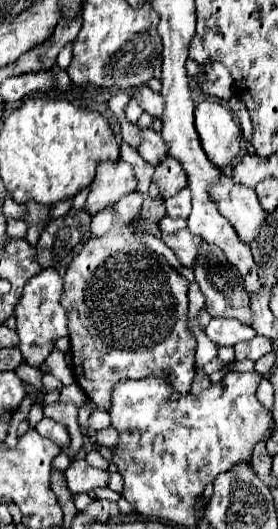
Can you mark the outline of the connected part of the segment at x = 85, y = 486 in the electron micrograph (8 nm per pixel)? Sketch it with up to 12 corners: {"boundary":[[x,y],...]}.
{"boundary":[[74,459],[64,471],[72,493],[106,487],[110,471]]}

